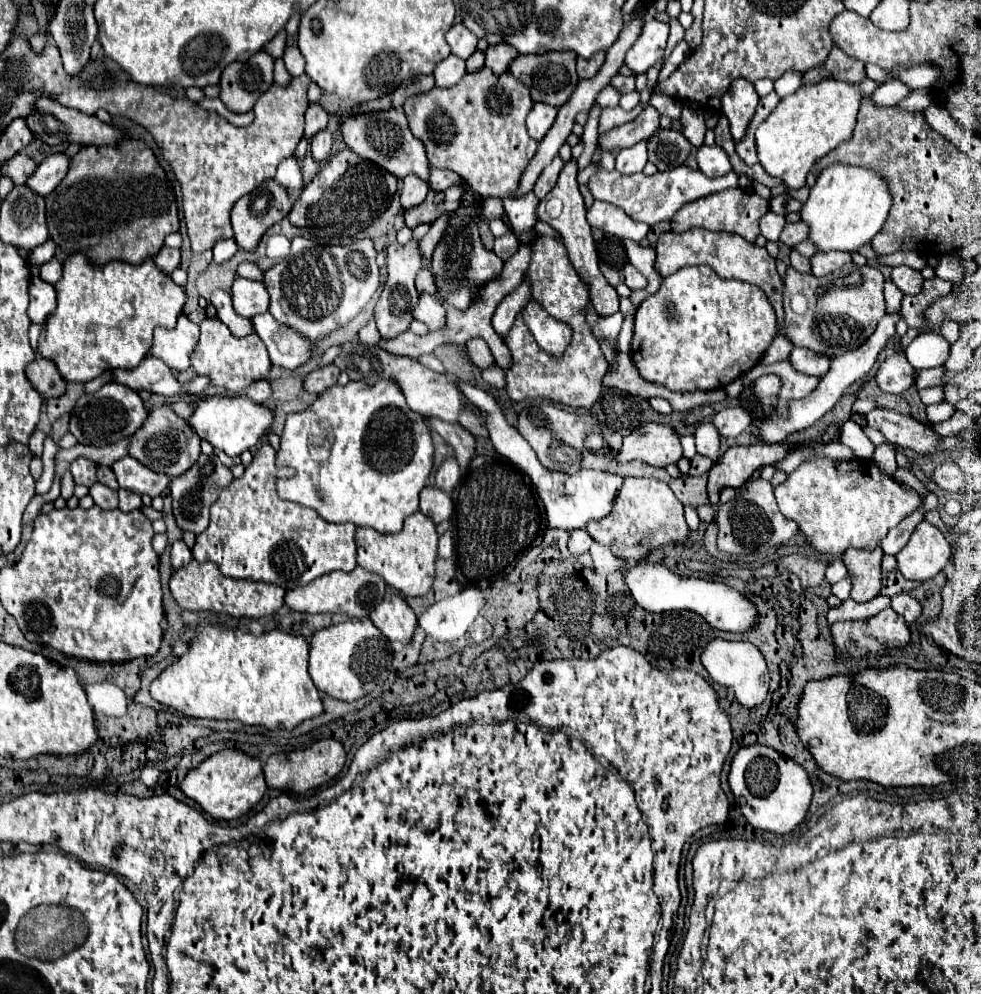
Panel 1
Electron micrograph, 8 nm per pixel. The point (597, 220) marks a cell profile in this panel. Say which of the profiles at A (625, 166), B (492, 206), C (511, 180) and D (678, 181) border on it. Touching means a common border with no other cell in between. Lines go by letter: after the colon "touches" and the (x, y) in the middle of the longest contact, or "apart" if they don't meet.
A: apart
B: apart
C: apart
D: touches (623, 210)

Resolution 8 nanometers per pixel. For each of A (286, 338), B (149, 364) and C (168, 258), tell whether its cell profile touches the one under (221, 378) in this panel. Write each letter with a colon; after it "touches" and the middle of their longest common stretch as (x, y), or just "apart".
A: touches (266, 349)
B: touches (206, 376)
C: apart

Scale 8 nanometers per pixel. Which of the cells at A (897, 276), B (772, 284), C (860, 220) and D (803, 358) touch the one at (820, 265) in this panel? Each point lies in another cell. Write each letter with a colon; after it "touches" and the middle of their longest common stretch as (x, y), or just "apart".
A: apart
B: apart
C: touches (833, 250)
D: apart

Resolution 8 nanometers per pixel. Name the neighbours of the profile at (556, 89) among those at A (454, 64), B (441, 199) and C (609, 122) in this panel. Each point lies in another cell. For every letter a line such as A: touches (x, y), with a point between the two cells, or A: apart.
A: apart
B: apart
C: apart

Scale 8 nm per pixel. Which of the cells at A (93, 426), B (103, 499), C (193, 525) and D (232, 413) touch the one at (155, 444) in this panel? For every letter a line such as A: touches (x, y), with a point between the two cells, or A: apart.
A: touches (140, 425)
B: apart
C: touches (188, 469)
D: touches (194, 431)

